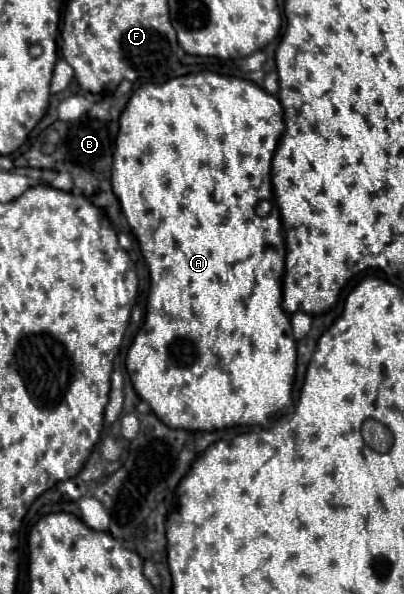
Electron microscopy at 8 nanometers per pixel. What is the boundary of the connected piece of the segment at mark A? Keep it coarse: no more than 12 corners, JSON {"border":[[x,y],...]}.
{"border":[[142,84],[112,190],[150,270],[126,370],[170,428],[290,406],[282,106]]}

